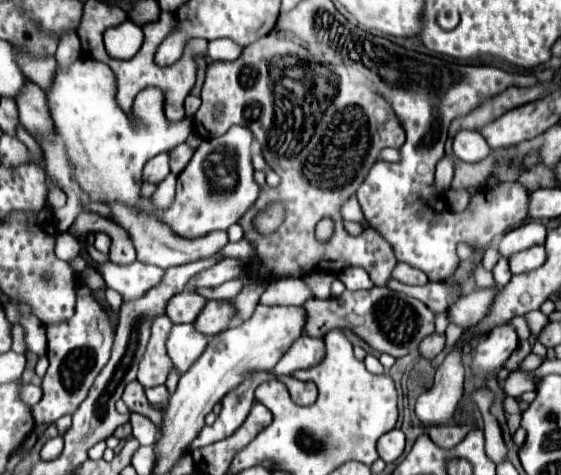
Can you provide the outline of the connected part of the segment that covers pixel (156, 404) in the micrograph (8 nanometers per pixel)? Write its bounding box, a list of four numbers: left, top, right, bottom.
[146,385,170,409]

